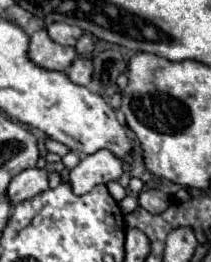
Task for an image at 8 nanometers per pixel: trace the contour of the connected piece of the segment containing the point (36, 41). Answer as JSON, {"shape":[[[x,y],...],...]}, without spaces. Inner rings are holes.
{"shape":[[[39,30],[31,36],[29,58],[47,70],[67,70],[77,58],[77,50],[75,46],[53,42],[45,30]]]}

